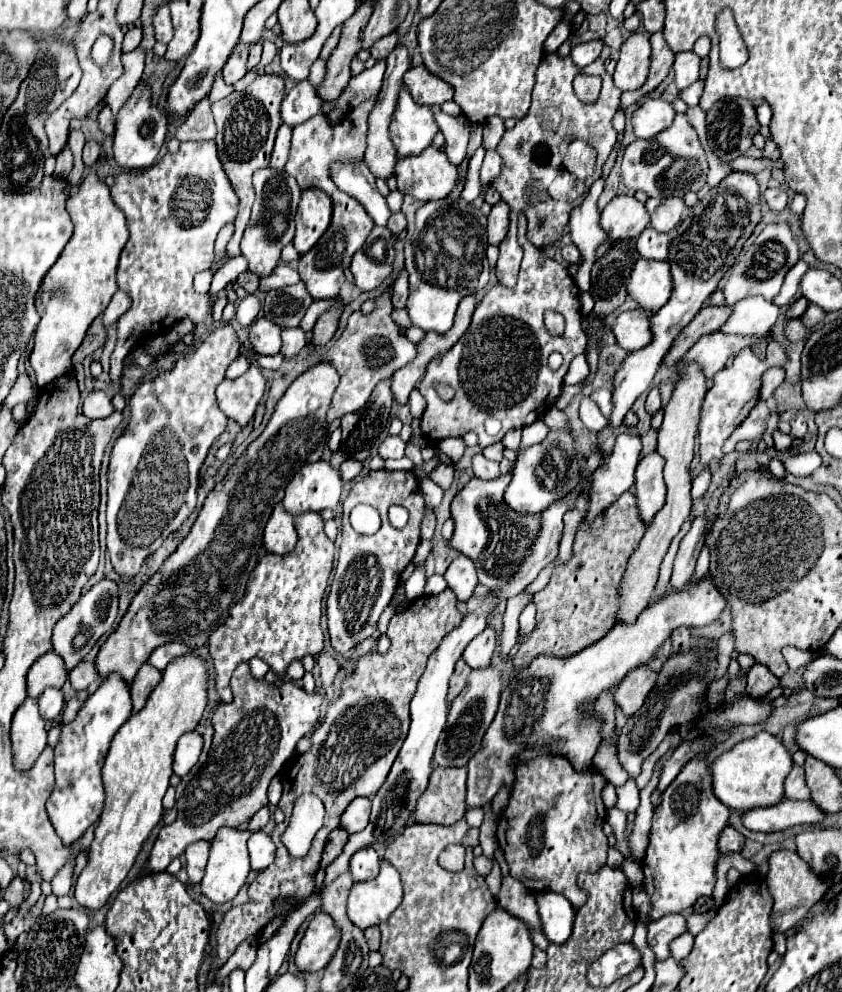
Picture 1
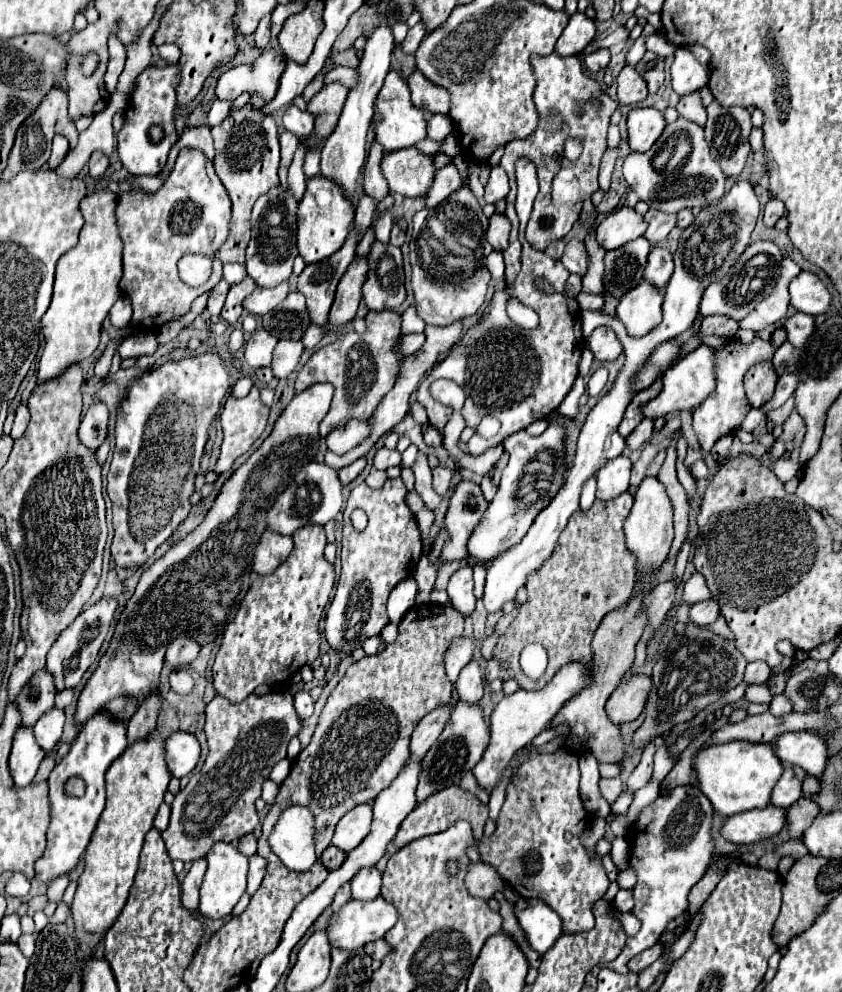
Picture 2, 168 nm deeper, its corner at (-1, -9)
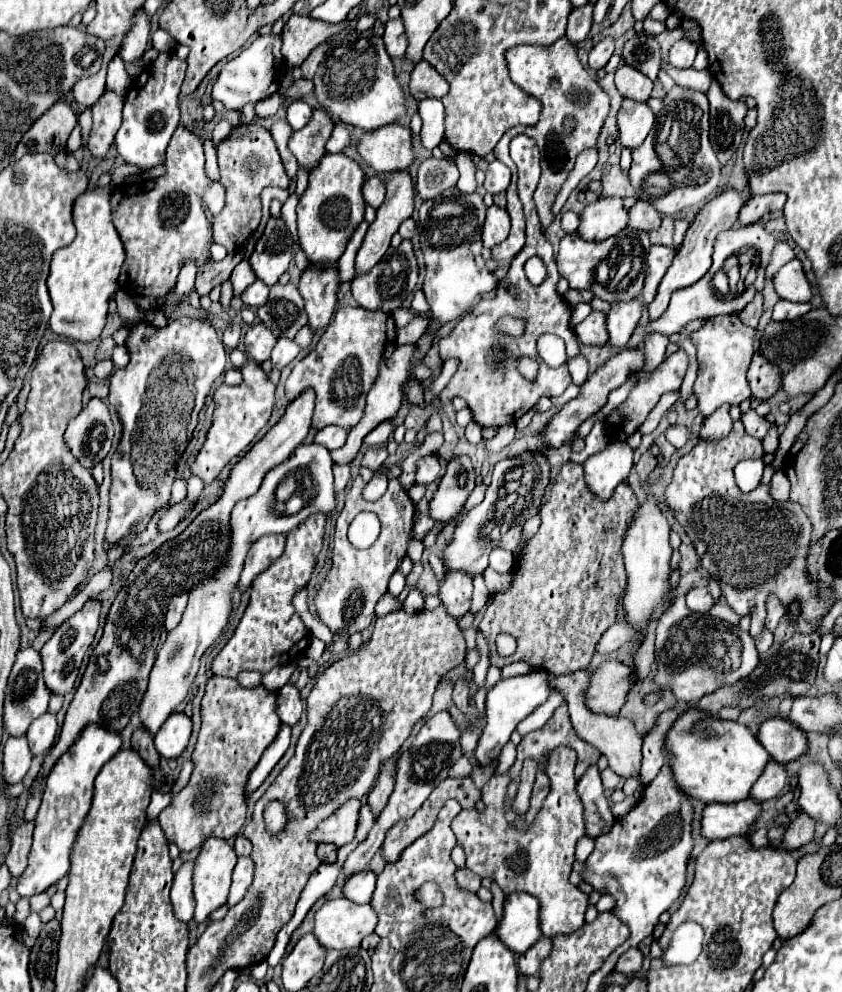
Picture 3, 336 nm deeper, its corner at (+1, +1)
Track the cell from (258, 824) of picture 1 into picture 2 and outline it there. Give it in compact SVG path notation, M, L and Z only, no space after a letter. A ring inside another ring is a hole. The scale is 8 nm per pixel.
M254 833L244 835L244 837L238 841L238 849L240 849L246 857L254 855L254 853L256 853L256 835L254 835Z

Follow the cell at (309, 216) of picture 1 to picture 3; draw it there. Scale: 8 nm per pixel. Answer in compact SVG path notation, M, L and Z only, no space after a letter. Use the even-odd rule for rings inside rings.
M326 153L320 165L310 173L308 189L300 197L296 213L298 213L300 247L314 265L322 269L334 265L338 257L344 253L352 233L362 223L366 209L366 201L362 197L364 181L366 175L360 169L360 165L354 159L346 157L344 153L336 155Z

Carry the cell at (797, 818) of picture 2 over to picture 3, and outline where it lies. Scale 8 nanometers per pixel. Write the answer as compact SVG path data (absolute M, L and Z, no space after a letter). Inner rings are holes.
M798 813L784 835L784 845L790 849L800 849L808 845L814 839L814 825L816 821L812 821L812 817L808 817L806 813Z

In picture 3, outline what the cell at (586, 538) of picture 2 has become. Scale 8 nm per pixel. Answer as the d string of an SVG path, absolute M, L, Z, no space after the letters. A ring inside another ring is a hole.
M568 461L560 467L550 491L550 499L540 507L542 523L538 533L526 543L524 555L516 559L510 585L504 591L492 595L478 625L490 641L492 665L504 667L514 661L524 661L534 669L542 669L554 675L568 675L588 667L602 633L616 621L616 607L626 589L622 541L630 521L634 521L636 509L638 499L628 483L618 485L608 501L598 501L586 487L582 465ZM500 631L514 635L518 641L518 649L508 657L500 657L496 651L494 639Z

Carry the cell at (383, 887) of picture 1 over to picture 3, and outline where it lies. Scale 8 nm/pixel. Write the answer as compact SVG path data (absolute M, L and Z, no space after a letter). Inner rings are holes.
M346 897L326 901L314 915L314 935L326 949L356 949L374 931L378 915L372 905L358 905Z

